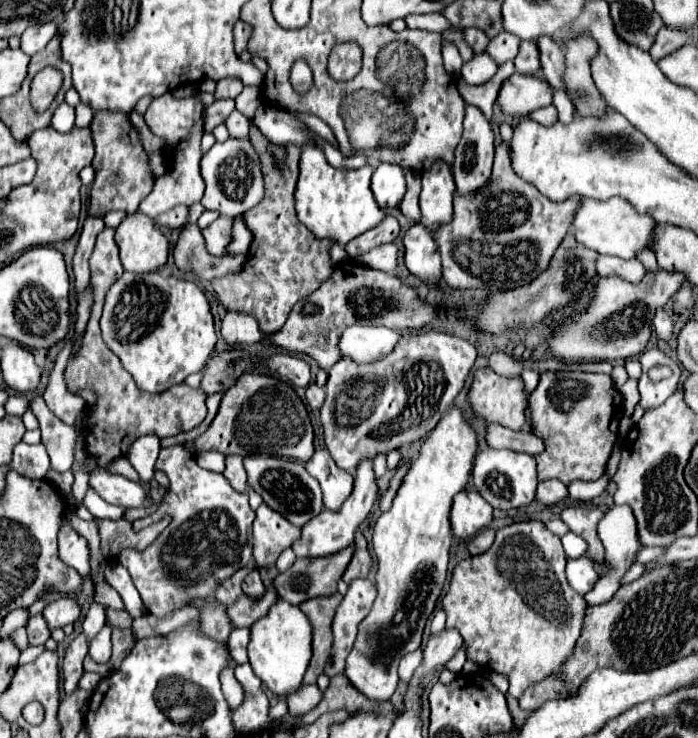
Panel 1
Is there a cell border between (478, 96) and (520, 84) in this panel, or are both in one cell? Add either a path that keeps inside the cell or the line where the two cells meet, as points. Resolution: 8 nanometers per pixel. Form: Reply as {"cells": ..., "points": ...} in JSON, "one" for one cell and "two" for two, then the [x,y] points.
{"cells":"two","points":[[497,103],[498,95],[500,94],[500,89],[502,88],[504,81],[506,81],[506,79],[509,79],[516,72]]}

